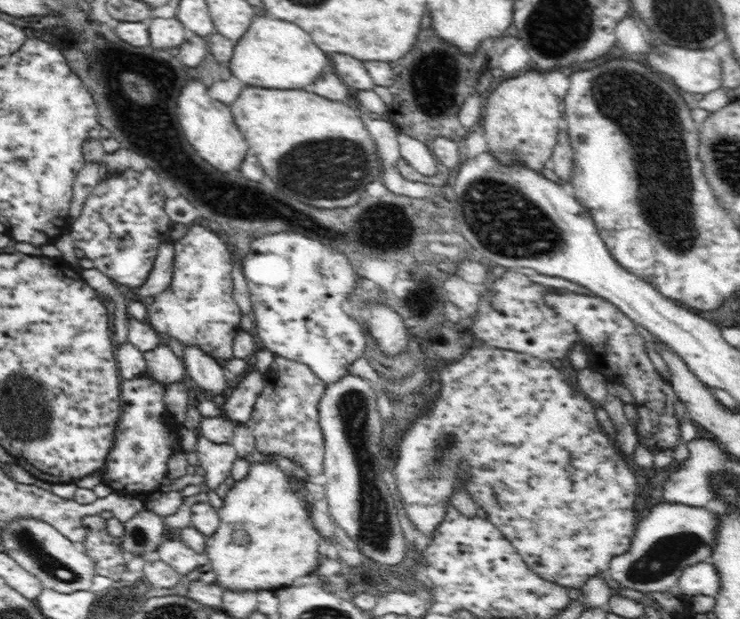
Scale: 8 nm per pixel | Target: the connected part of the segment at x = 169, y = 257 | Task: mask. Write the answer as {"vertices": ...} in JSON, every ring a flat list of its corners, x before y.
{"vertices":[[173,241,162,243,158,247,158,252,148,279,145,284,138,289,132,290,139,299,146,296,158,296,170,287,174,274,174,251]]}

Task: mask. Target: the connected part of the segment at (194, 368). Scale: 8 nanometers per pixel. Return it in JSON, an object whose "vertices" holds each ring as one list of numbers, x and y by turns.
{"vertices":[[184,346,183,351,185,368,189,377,196,382,196,390,218,398,224,397,232,385,228,372,198,346]]}

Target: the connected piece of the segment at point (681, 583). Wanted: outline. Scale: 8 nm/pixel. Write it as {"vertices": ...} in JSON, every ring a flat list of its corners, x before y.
{"vertices":[[698,563,682,570,676,588,689,598,697,594,714,597,719,589,719,576,711,563]]}

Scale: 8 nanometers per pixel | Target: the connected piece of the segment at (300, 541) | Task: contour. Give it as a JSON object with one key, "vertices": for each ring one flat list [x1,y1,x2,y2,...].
{"vertices":[[277,454,266,455,266,461,263,463,253,463,247,476,243,479,236,481,232,488,228,491,228,494,223,498,223,505,217,509,219,516,219,525,216,532,212,536,207,537,205,553,210,560,210,566,212,566,212,572,216,574,216,582,224,588,224,590,233,590,234,592,242,592,242,590,248,590,257,592,260,590,278,590,278,588,284,588,286,586,295,586,297,583,308,579,308,574,312,572,314,566,320,562,318,552,318,540,321,536,314,528,314,525,309,519,309,506,312,504,310,496,307,494,307,490,303,488,302,482,308,479,308,474,297,462,292,462,290,458,285,456,278,456]]}

